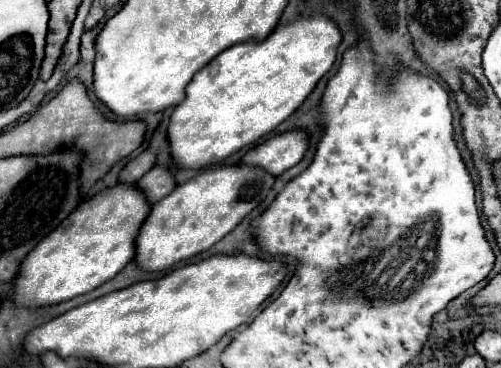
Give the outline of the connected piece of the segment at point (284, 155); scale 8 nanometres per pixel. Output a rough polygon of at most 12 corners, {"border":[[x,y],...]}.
{"border":[[289,129],[249,149],[241,163],[281,175],[309,149],[307,131]]}

